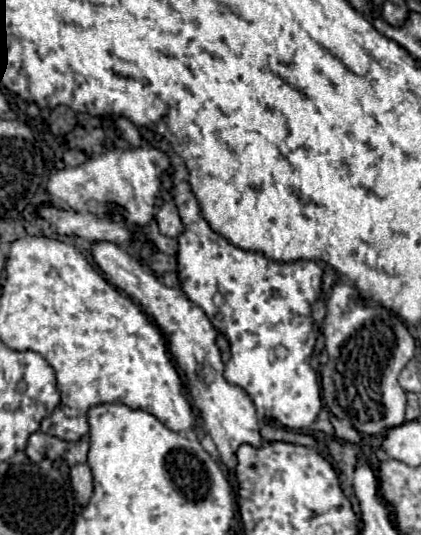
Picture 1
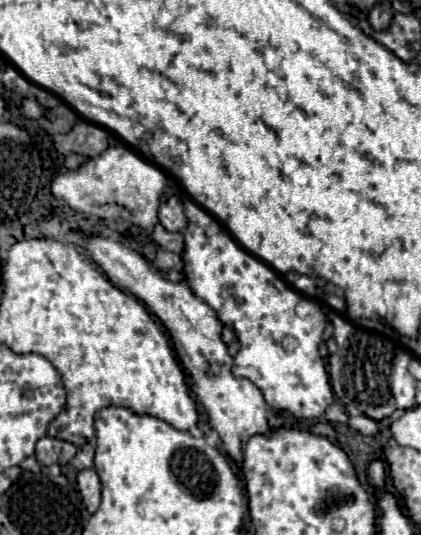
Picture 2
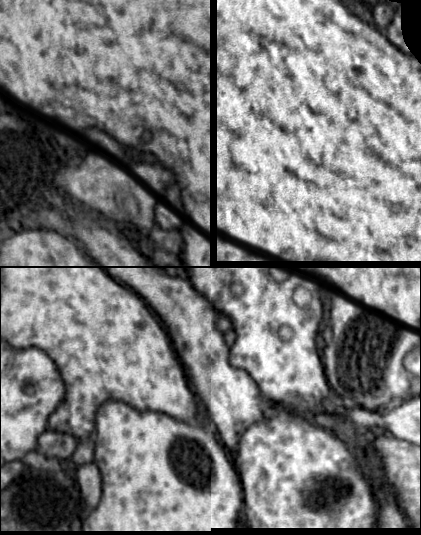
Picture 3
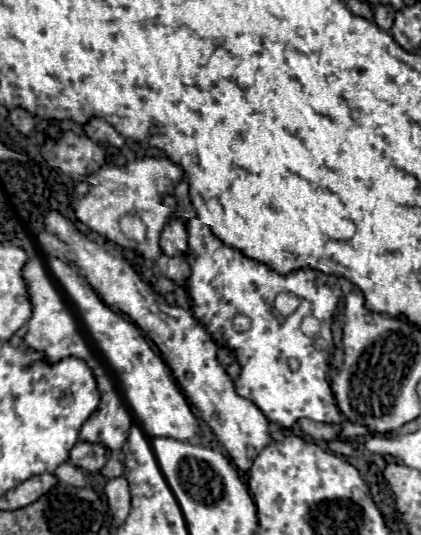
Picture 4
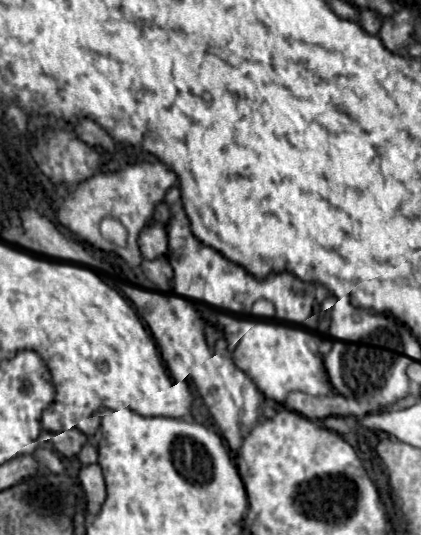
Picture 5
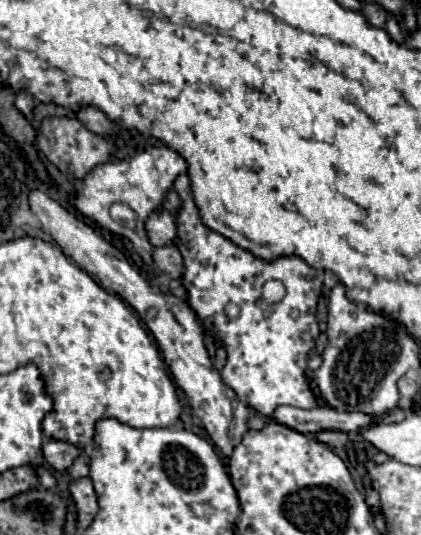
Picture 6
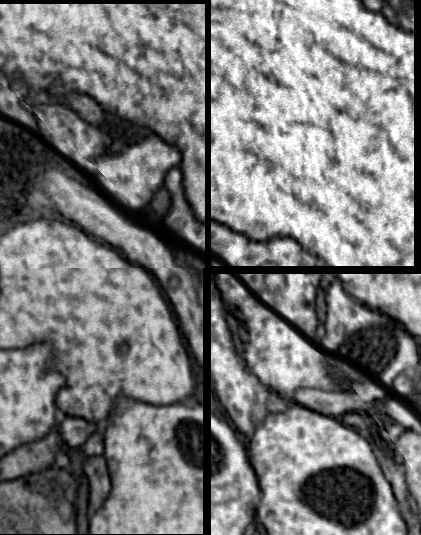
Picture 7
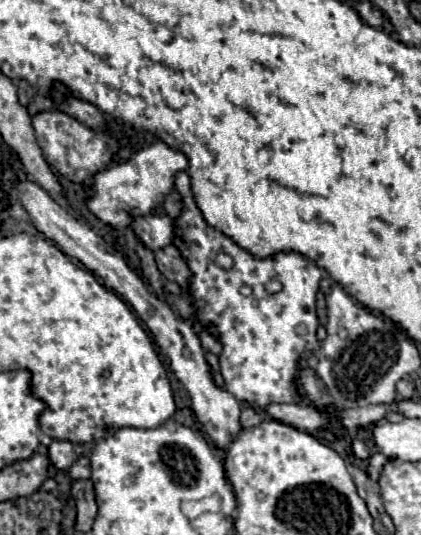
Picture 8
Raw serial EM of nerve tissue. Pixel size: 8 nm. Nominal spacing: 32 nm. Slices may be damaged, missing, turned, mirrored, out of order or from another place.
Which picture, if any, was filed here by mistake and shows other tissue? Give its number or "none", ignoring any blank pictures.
none

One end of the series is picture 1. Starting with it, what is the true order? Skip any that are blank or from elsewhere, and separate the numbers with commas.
1, 2, 3, 4, 5, 6, 7, 8

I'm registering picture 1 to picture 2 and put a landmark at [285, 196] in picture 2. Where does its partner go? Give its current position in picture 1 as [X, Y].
[295, 185]

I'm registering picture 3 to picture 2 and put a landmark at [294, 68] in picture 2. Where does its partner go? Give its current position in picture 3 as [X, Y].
[299, 64]

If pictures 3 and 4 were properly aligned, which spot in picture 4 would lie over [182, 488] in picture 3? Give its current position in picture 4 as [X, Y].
[193, 509]

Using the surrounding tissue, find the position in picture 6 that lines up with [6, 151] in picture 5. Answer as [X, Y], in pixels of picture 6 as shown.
[14, 141]

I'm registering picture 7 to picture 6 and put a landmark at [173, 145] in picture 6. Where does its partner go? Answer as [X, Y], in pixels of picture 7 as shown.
[167, 138]

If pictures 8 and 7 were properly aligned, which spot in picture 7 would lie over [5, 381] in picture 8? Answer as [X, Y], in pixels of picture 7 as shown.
[21, 356]

